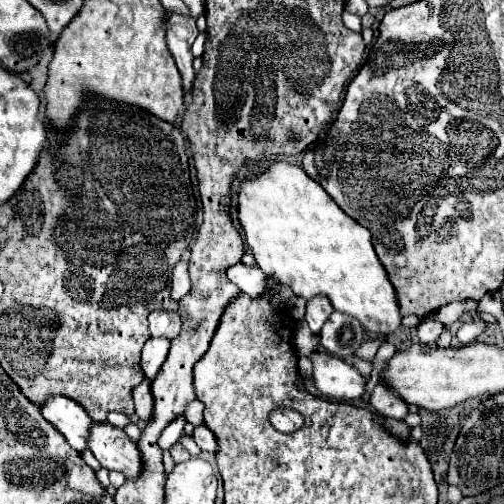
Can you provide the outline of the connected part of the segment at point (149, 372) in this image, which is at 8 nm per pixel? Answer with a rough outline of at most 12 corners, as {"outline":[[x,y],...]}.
{"outline":[[151,337],[141,369],[151,381],[169,353],[169,339]]}

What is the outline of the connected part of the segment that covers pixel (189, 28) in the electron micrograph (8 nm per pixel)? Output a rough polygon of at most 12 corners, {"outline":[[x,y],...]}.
{"outline":[[175,15],[167,21],[167,45],[183,77],[193,91],[191,45],[199,31],[195,19]]}

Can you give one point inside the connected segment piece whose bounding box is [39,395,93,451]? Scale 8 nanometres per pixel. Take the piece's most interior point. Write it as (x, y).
(72, 422)

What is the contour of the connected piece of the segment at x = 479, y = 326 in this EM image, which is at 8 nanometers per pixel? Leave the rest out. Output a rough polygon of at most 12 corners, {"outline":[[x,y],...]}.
{"outline":[[485,321],[465,323],[457,331],[461,345],[469,345],[487,327]]}

